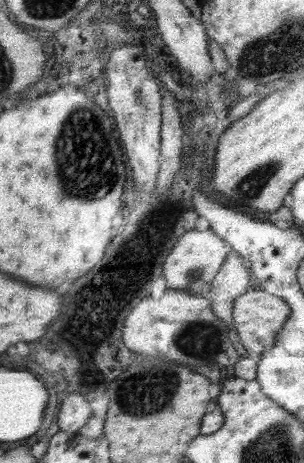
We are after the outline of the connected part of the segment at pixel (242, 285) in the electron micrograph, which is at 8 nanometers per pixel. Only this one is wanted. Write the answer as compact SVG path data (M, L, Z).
M232 251L218 276L214 279L213 287L208 294L213 302L214 312L227 322L229 329L234 330L235 302L239 296L252 290L254 283L252 269L239 252Z

